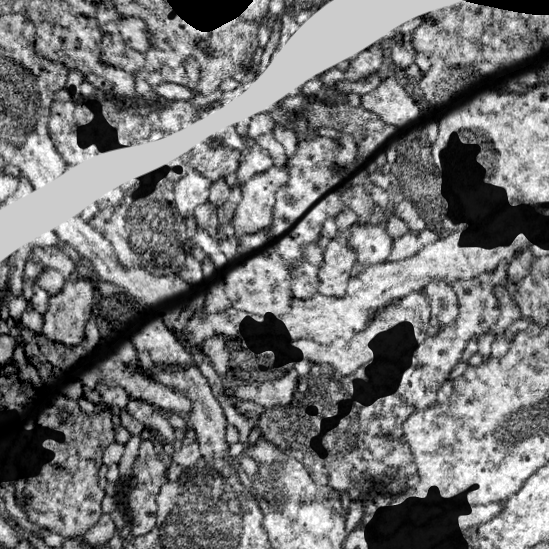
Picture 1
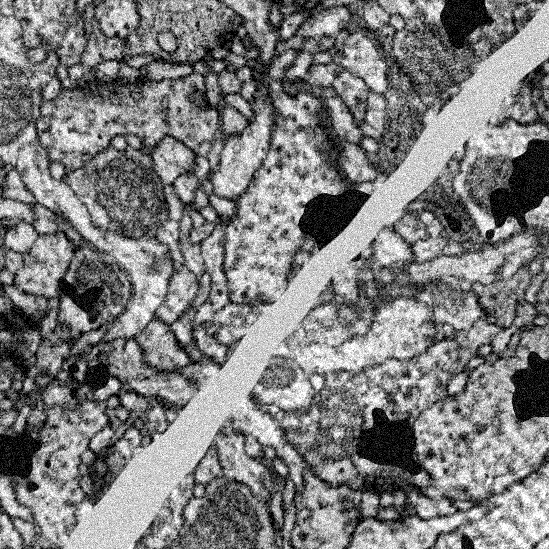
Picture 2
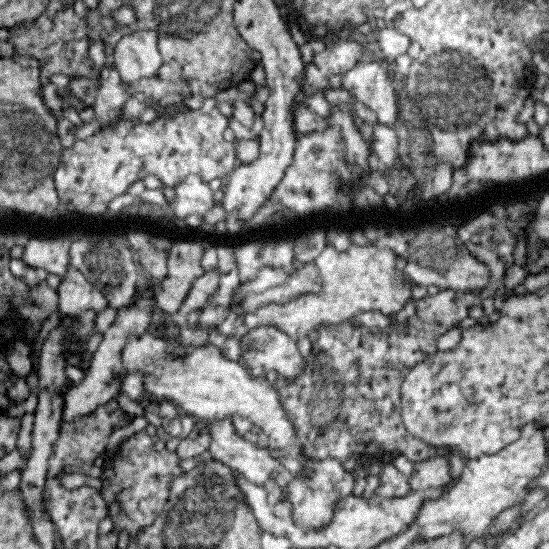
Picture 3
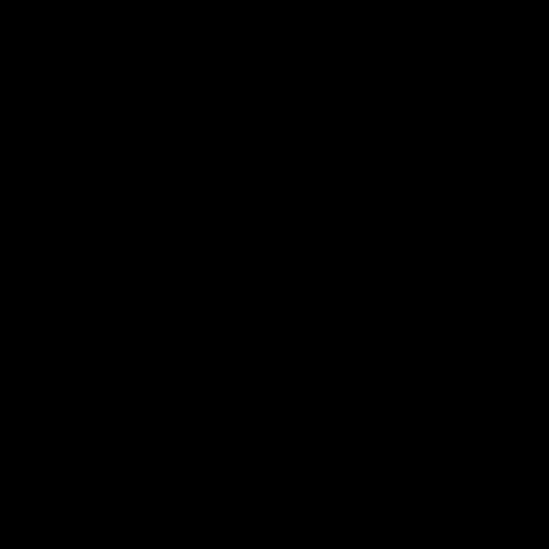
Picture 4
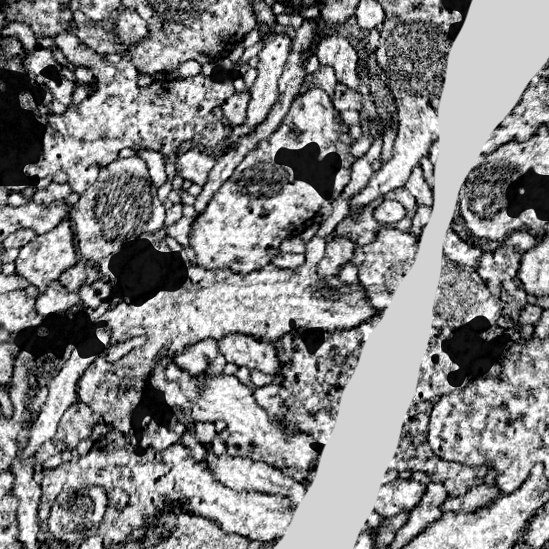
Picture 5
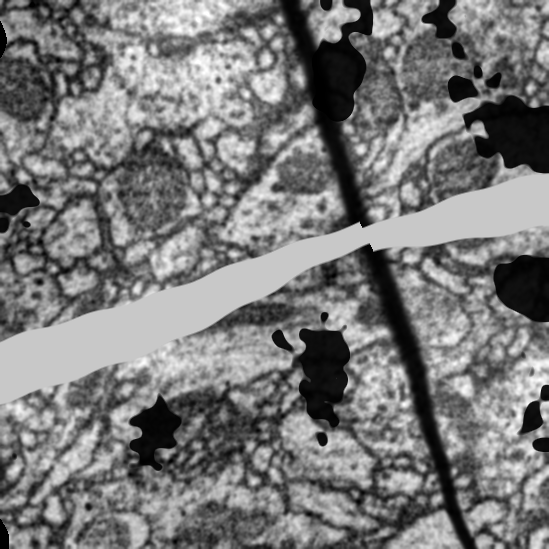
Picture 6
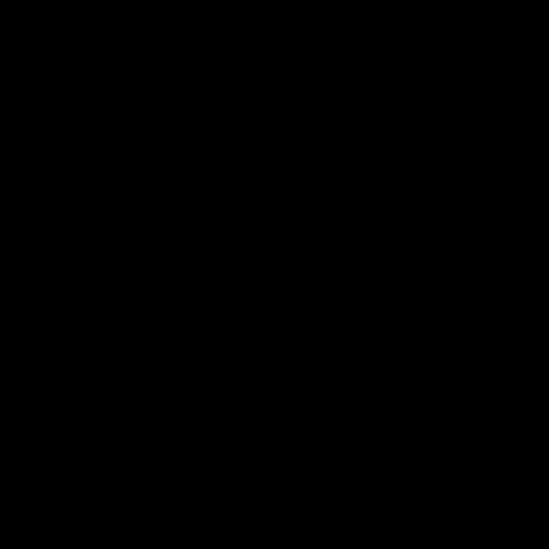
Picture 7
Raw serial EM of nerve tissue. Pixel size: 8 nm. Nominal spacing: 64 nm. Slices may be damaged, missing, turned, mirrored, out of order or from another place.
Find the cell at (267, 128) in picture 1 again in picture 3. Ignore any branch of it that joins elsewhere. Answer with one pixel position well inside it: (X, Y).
(243, 112)

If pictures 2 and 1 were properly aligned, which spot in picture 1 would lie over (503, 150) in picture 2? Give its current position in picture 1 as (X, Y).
(478, 124)

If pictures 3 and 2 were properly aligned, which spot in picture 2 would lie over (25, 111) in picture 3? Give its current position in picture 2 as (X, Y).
(7, 67)

